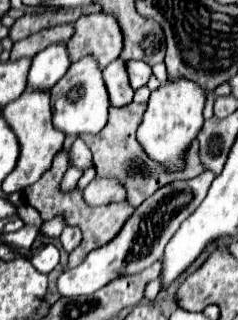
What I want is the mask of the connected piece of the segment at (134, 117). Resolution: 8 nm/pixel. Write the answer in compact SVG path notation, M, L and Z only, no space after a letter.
M130 103L126 107L112 107L110 109L110 119L98 135L86 135L86 133L80 135L80 139L90 147L92 155L94 155L94 167L98 171L98 177L118 177L118 181L122 181L122 185L126 185L128 201L134 207L144 203L162 185L178 181L178 179L194 179L202 171L206 171L204 165L200 163L198 143L194 141L194 145L190 147L190 153L186 153L186 169L182 173L158 173L158 165L154 165L154 161L150 161L142 153L140 145L136 141L136 129L140 125L142 111L144 111L144 105L140 105L140 103Z

